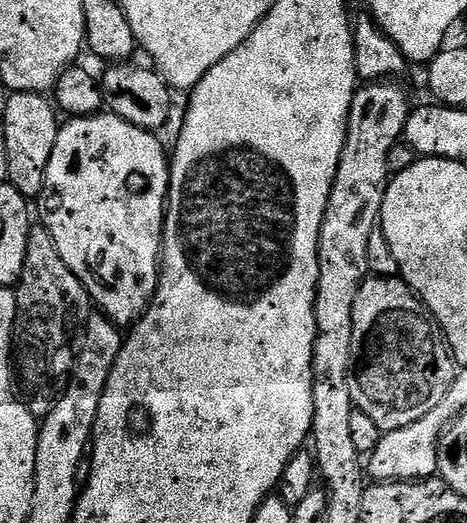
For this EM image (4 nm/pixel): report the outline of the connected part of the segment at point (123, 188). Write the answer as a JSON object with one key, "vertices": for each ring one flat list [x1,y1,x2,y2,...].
{"vertices":[[100,111,91,117,72,117,64,120,59,127,53,155,49,155,49,163,45,167,43,189,37,198,39,217,43,220,40,221,42,228,46,229,53,239,57,247,57,255,65,263,65,267,69,267,69,271,73,271,75,278,87,288,87,293,97,306,98,312,118,327,130,327,143,316,155,296,155,287,158,284,159,258,163,246,163,215,167,207,167,188,171,166,168,150,163,150,162,143,155,137,158,136,152,130,133,127,133,123,121,119,116,113,110,111]]}

